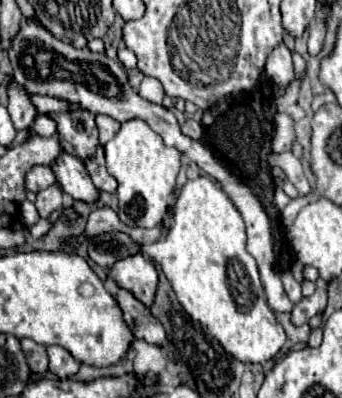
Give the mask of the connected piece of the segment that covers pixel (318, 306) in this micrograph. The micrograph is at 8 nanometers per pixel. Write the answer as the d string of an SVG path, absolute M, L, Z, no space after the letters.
M322 278L316 280L316 292L308 298L302 298L292 310L292 322L296 326L306 324L312 316L324 312L326 308L326 282Z

